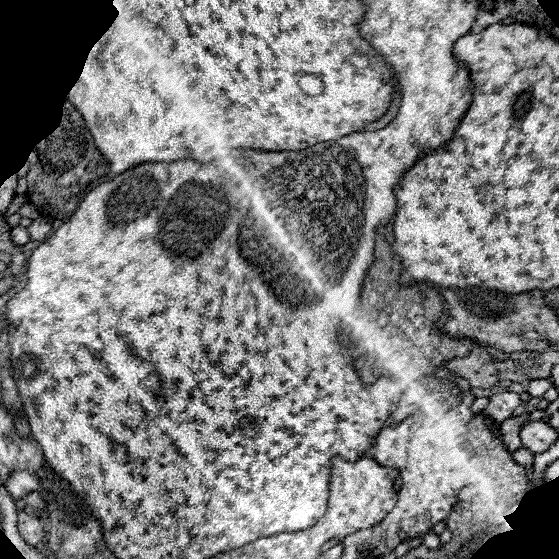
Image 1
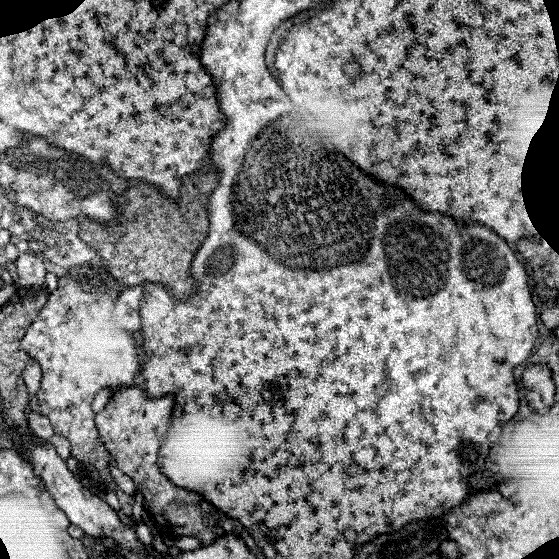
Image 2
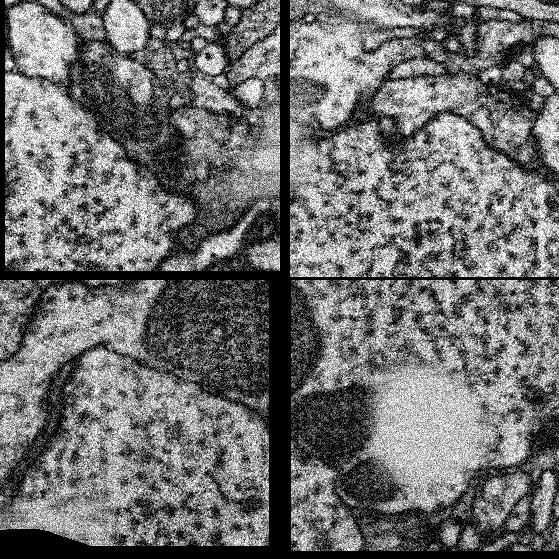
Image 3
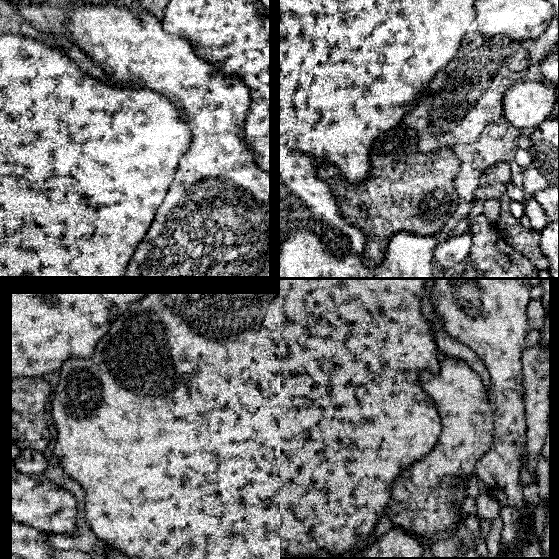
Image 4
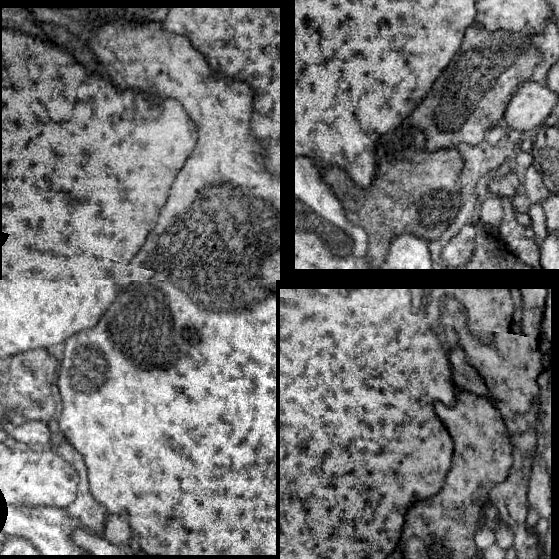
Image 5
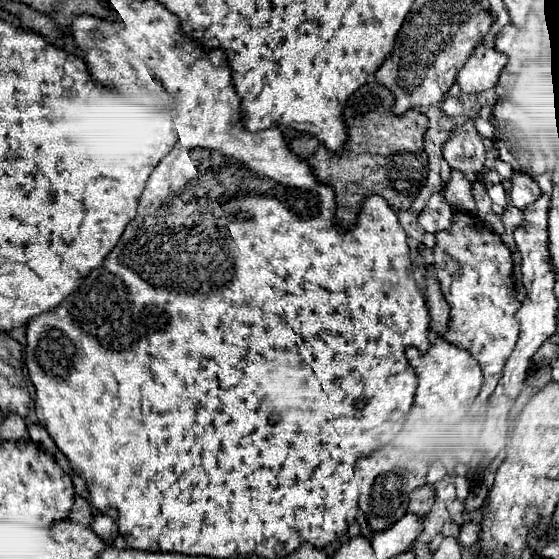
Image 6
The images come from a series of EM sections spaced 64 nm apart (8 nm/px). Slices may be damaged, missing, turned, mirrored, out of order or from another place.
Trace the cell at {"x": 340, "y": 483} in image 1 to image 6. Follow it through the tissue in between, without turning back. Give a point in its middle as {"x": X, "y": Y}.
{"x": 382, "y": 481}

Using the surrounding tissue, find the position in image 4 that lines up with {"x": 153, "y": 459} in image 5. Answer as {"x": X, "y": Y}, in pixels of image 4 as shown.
{"x": 151, "y": 486}

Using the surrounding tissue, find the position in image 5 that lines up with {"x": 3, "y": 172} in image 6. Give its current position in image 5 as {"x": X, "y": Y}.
{"x": 23, "y": 179}

